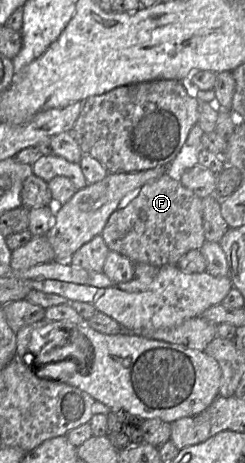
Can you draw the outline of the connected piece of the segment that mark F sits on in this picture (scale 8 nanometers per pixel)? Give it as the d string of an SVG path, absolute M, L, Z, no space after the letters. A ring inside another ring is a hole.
M168 175L143 185L114 211L102 233L110 251L133 263L155 267L175 265L188 251L200 249L206 241L203 231L202 198Z

